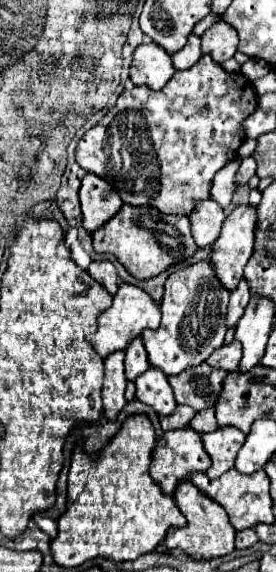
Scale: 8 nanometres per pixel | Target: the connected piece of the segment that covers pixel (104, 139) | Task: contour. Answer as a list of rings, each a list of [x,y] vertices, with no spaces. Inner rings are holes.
[[[202,55],[194,67],[176,71],[162,91],[148,87],[124,89],[104,119],[78,141],[76,161],[82,169],[112,183],[124,203],[190,215],[196,201],[210,199],[214,175],[236,159],[236,151],[246,139],[242,121],[256,109],[258,95],[252,83],[242,73],[226,73],[212,63],[210,55]],[[144,119],[160,175],[152,175],[152,161],[146,161]]]

